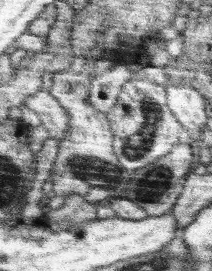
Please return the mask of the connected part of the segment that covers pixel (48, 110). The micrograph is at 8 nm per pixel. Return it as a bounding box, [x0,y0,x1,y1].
[22,89,70,142]

